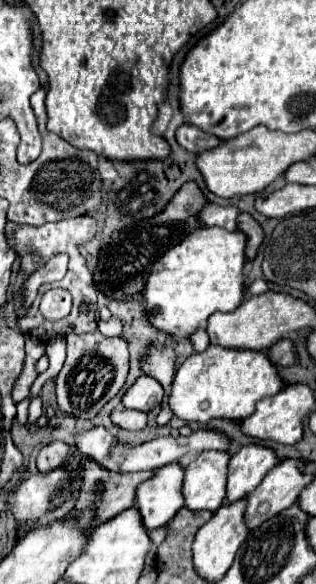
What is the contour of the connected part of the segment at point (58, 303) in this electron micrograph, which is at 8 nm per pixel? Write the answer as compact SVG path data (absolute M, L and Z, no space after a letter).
M61 288L47 290L43 294L43 300L40 302L39 309L47 320L61 320L61 318L69 316L71 294L67 290L61 290Z

